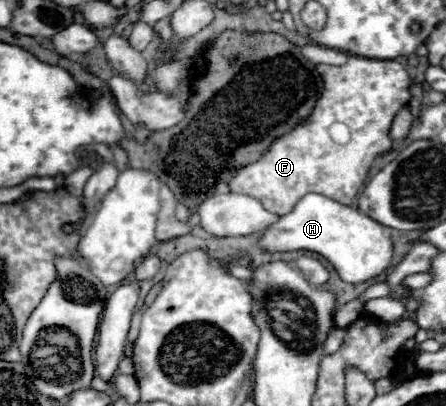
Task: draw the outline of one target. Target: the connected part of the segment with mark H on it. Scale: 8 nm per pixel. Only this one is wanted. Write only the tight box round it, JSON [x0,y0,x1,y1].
[261,194,393,284]

